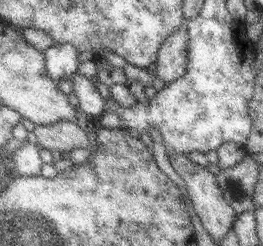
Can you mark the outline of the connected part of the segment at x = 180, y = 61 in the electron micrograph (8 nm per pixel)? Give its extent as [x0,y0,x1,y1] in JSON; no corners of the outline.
[156,24,189,85]

